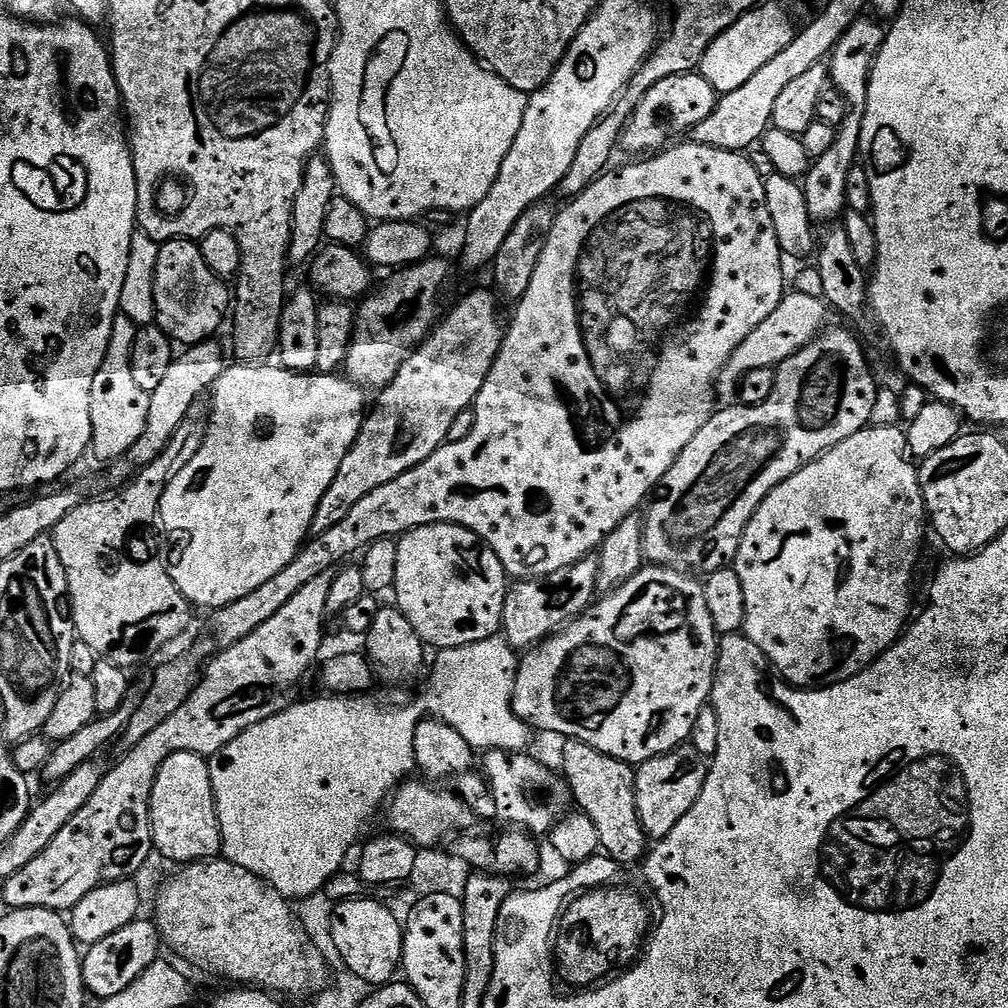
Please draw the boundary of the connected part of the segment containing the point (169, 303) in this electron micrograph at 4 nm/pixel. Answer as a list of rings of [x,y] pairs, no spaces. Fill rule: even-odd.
[[[168,240],[160,245],[154,278],[155,323],[177,345],[191,346],[213,339],[230,312],[230,288],[206,266],[194,240]]]

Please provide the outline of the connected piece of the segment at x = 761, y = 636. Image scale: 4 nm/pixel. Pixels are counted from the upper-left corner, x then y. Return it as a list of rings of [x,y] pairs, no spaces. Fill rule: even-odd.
[[[869,426],[858,434],[850,434],[846,442],[838,442],[838,446],[770,490],[770,494],[766,494],[766,498],[744,527],[742,542],[734,557],[734,567],[742,581],[742,594],[746,594],[746,618],[742,632],[750,642],[754,642],[754,646],[758,646],[758,650],[762,650],[768,663],[793,688],[828,688],[857,676],[879,660],[880,655],[892,647],[905,631],[910,620],[908,607],[912,604],[912,575],[916,572],[916,559],[920,556],[924,528],[926,532],[924,495],[920,489],[917,465],[912,465],[911,462],[913,463],[908,451],[908,437],[903,427]]]

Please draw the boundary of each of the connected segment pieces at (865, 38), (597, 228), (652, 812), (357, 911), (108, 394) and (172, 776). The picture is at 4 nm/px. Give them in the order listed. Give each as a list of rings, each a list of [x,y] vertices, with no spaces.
[[[861,18],[852,23],[850,30],[846,30],[846,34],[842,34],[842,38],[834,46],[831,57],[827,61],[831,87],[844,96],[849,110],[845,114],[845,120],[838,127],[836,141],[830,150],[811,161],[802,180],[802,187],[806,194],[806,206],[810,210],[813,221],[816,222],[820,222],[820,220],[828,220],[824,222],[839,221],[848,208],[846,174],[850,174],[850,170],[857,164],[858,157],[861,155],[860,135],[866,114],[868,76],[872,72],[872,63],[875,62],[886,35],[885,25],[880,25],[883,23],[879,19],[868,19]]]
[[[680,142],[659,154],[649,155],[641,164],[628,164],[625,168],[609,170],[599,176],[592,185],[575,197],[563,209],[556,213],[554,230],[550,230],[550,238],[546,238],[546,250],[542,250],[542,258],[538,258],[538,267],[534,269],[534,278],[530,278],[530,290],[515,305],[516,313],[512,316],[512,325],[507,325],[504,341],[498,350],[498,358],[494,366],[490,366],[490,374],[486,382],[482,382],[482,390],[476,396],[476,421],[474,430],[462,438],[462,442],[446,443],[426,462],[406,470],[394,482],[386,482],[386,486],[378,486],[378,490],[370,490],[342,522],[334,522],[330,530],[317,532],[300,549],[297,556],[286,566],[286,570],[278,570],[270,582],[258,586],[254,594],[246,594],[246,598],[238,598],[238,602],[230,602],[230,606],[217,608],[212,616],[212,640],[204,636],[185,656],[176,656],[169,664],[164,664],[152,676],[152,685],[140,697],[138,710],[124,728],[122,744],[125,749],[138,746],[146,734],[158,730],[199,684],[202,669],[206,661],[215,656],[218,649],[234,646],[234,642],[242,642],[246,634],[254,634],[262,622],[274,618],[302,586],[308,585],[318,574],[326,574],[331,568],[339,569],[352,555],[363,553],[374,542],[389,538],[403,537],[405,532],[412,532],[427,524],[457,524],[459,528],[468,528],[475,536],[480,537],[502,562],[505,573],[513,581],[541,580],[543,576],[554,574],[563,568],[574,566],[582,558],[593,555],[600,543],[627,516],[637,511],[636,507],[653,495],[660,479],[674,466],[678,454],[690,446],[694,434],[706,426],[718,408],[718,381],[720,372],[728,365],[728,360],[746,342],[746,336],[754,326],[766,322],[770,314],[784,300],[784,263],[786,257],[778,246],[778,234],[774,234],[774,221],[770,219],[770,206],[766,206],[765,177],[747,160],[747,155],[739,152],[727,152],[710,146]]]
[[[685,742],[658,758],[650,758],[635,769],[636,809],[649,841],[664,840],[666,834],[670,834],[670,830],[674,830],[674,826],[678,826],[678,822],[690,814],[694,802],[698,802],[702,794],[709,767],[706,757],[698,754],[691,743]]]
[[[361,898],[342,900],[333,910],[334,943],[344,959],[343,967],[372,986],[383,986],[393,979],[401,967],[404,930],[398,918],[388,909],[387,903]]]
[[[119,312],[111,328],[110,345],[91,387],[92,442],[90,450],[102,464],[109,464],[128,452],[145,430],[150,412],[149,393],[134,381],[132,370],[133,342],[138,328],[130,318]]]
[[[193,752],[170,754],[156,775],[150,806],[152,843],[159,855],[161,852],[176,866],[207,862],[221,855],[220,823],[205,757]]]

